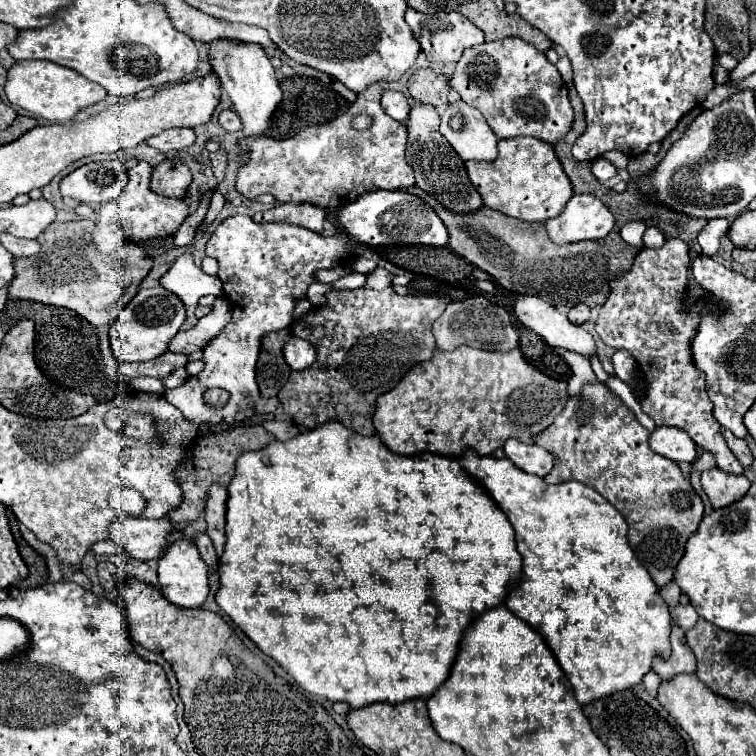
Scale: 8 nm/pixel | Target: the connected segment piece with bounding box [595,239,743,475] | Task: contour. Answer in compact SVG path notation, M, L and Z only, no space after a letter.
M667 239L659 249L641 249L631 271L611 285L611 295L601 307L595 331L605 345L627 349L637 361L647 379L647 397L641 401L643 413L647 413L655 425L683 429L697 445L715 455L719 469L739 475L743 467L735 455L731 455L727 443L723 443L723 435L719 435L721 425L713 417L703 373L691 363L689 345L695 323L699 321L699 305L685 307L687 265L689 249L681 239Z

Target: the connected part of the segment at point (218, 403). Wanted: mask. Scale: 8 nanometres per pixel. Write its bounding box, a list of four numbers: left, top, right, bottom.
[205,389,229,407]

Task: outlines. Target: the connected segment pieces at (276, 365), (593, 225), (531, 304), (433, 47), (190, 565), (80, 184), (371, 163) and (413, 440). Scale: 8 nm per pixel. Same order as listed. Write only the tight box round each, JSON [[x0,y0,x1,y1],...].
[[257,329,289,397],[545,195,613,243],[513,293,595,357],[405,7,485,63],[159,539,209,609],[61,161,127,203],[235,83,415,209],[373,347,567,457]]

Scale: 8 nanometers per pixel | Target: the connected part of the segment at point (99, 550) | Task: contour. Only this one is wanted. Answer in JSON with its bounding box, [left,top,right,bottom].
[93,539,121,555]

